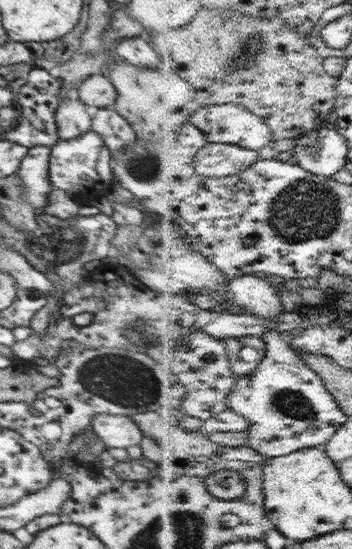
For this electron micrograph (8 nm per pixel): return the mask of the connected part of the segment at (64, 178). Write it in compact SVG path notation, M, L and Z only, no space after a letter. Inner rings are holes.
M90 129L87 133L73 137L68 141L59 140L50 149L50 159L48 165L48 181L54 189L59 189L71 194L81 193L85 189L100 192L103 185L107 185L114 180L112 175L112 154L99 133Z

